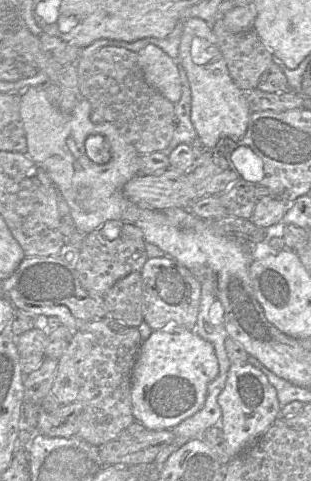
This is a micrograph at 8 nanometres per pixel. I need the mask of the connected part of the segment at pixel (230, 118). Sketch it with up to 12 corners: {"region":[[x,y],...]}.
{"region":[[186,20],[179,58],[204,146],[240,141],[251,111],[212,26]]}

